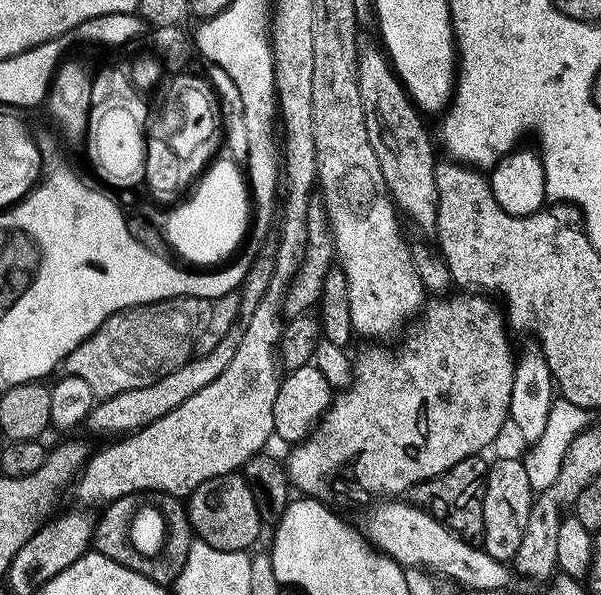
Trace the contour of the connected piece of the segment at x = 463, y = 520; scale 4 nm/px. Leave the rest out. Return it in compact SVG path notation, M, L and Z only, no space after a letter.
M481 458L456 462L438 476L427 478L414 485L407 493L408 503L429 512L440 524L445 524L467 543L480 545L485 539L483 530L483 494L489 477L489 464Z

